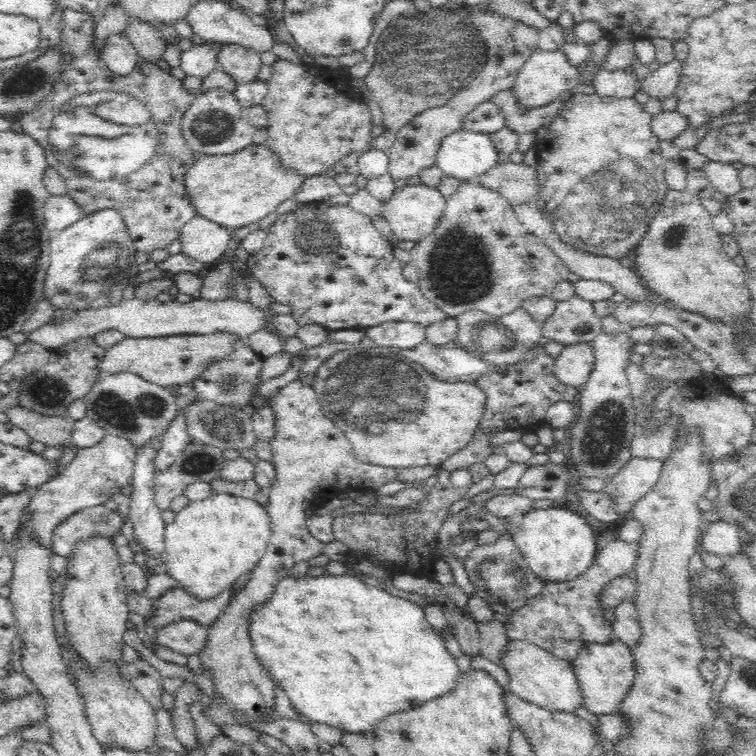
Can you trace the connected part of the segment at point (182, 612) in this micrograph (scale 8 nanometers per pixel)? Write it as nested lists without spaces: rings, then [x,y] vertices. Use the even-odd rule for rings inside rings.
[[[178,587],[169,590],[155,602],[157,615],[146,620],[146,623],[160,627],[188,619],[208,628],[226,610],[236,593],[231,587],[218,596],[200,598],[183,587]]]

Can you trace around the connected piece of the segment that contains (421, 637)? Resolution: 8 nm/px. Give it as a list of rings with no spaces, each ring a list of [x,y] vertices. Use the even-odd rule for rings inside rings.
[[[347,572],[343,575],[324,573],[320,576],[312,576],[306,573],[304,576],[284,576],[276,582],[272,594],[262,600],[256,602],[250,608],[248,614],[248,640],[252,643],[253,654],[256,661],[260,663],[260,667],[264,669],[264,673],[270,677],[274,686],[278,686],[286,696],[291,700],[293,708],[304,716],[307,716],[311,722],[318,724],[326,724],[346,733],[363,733],[374,730],[379,723],[380,718],[390,716],[394,712],[400,710],[410,710],[416,708],[424,702],[428,702],[430,698],[436,698],[440,694],[446,694],[454,684],[456,678],[462,672],[459,671],[456,665],[455,658],[446,649],[445,642],[442,637],[436,633],[436,630],[424,619],[424,609],[416,602],[407,600],[398,596],[394,596],[386,590],[372,586],[358,576],[358,573]]]

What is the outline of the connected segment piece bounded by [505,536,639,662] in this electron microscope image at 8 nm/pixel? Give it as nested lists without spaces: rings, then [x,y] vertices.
[[[620,536],[597,551],[596,558],[582,574],[562,582],[547,582],[540,594],[515,609],[505,624],[509,640],[529,640],[547,652],[571,662],[584,645],[613,640],[610,616],[596,604],[598,590],[616,576],[628,575],[635,568],[639,543],[628,542]]]

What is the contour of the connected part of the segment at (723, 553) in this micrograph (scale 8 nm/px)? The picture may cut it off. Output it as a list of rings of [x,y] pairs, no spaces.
[[[712,520],[705,534],[700,537],[700,549],[720,558],[736,554],[742,550],[738,534],[738,527],[733,524]]]

